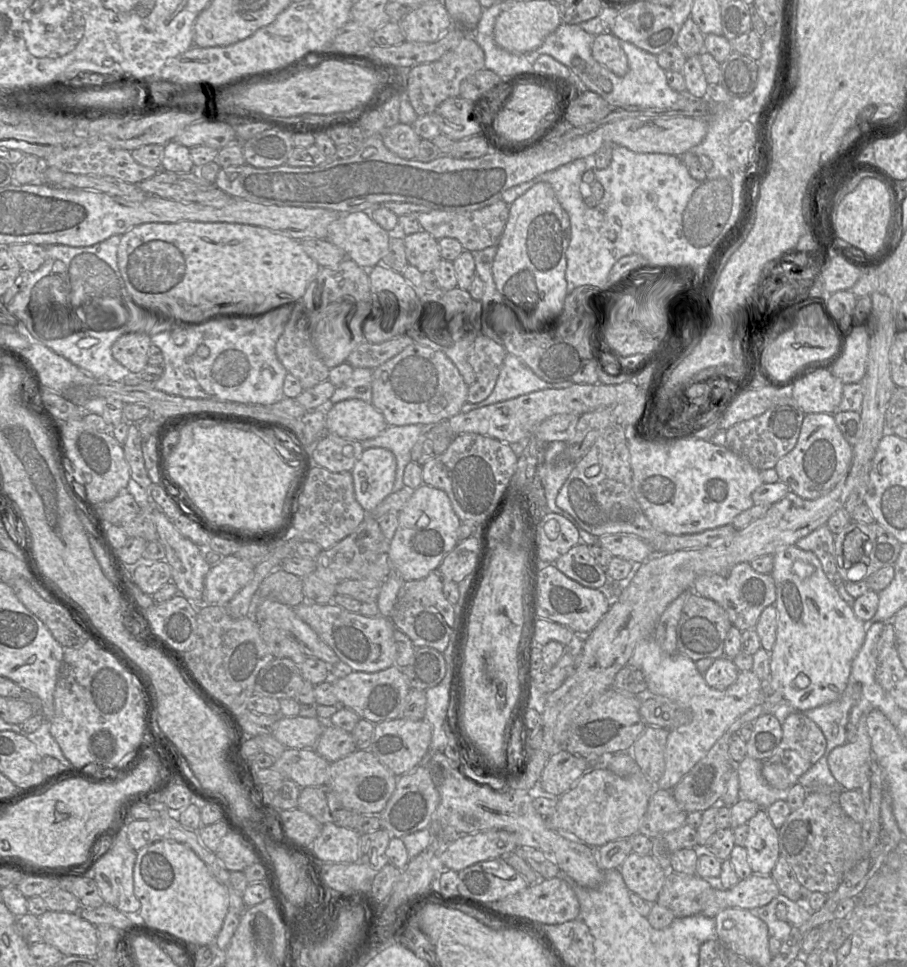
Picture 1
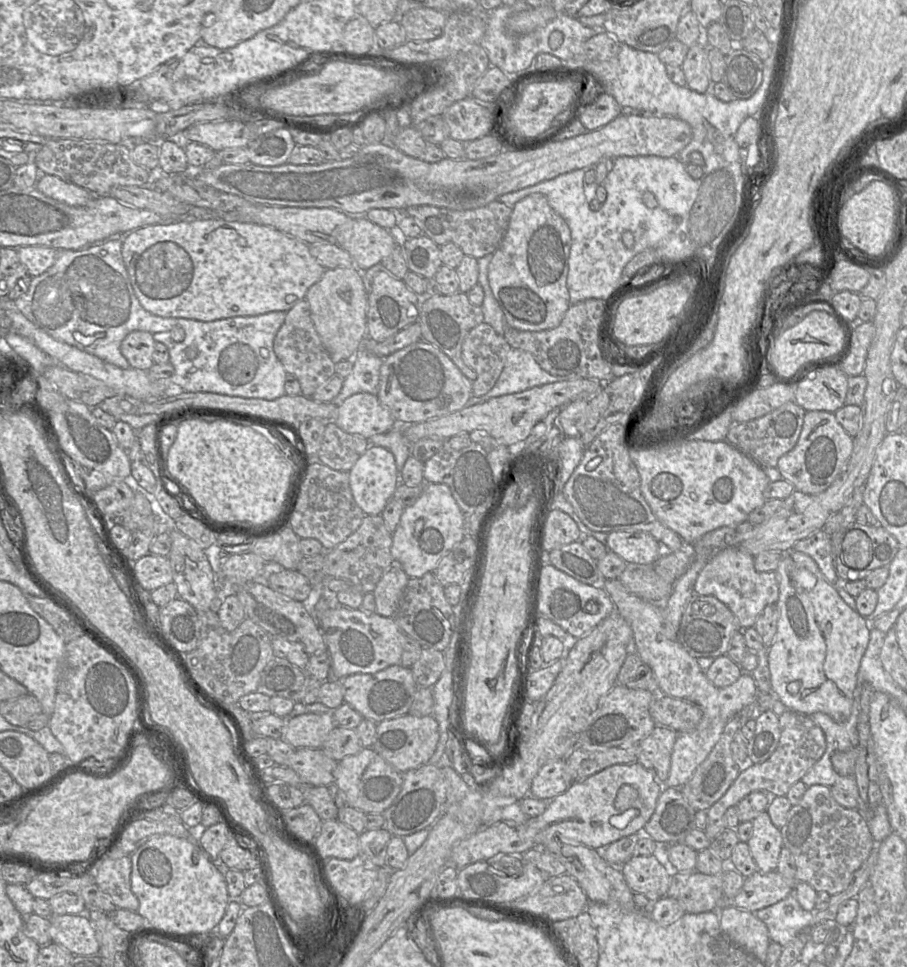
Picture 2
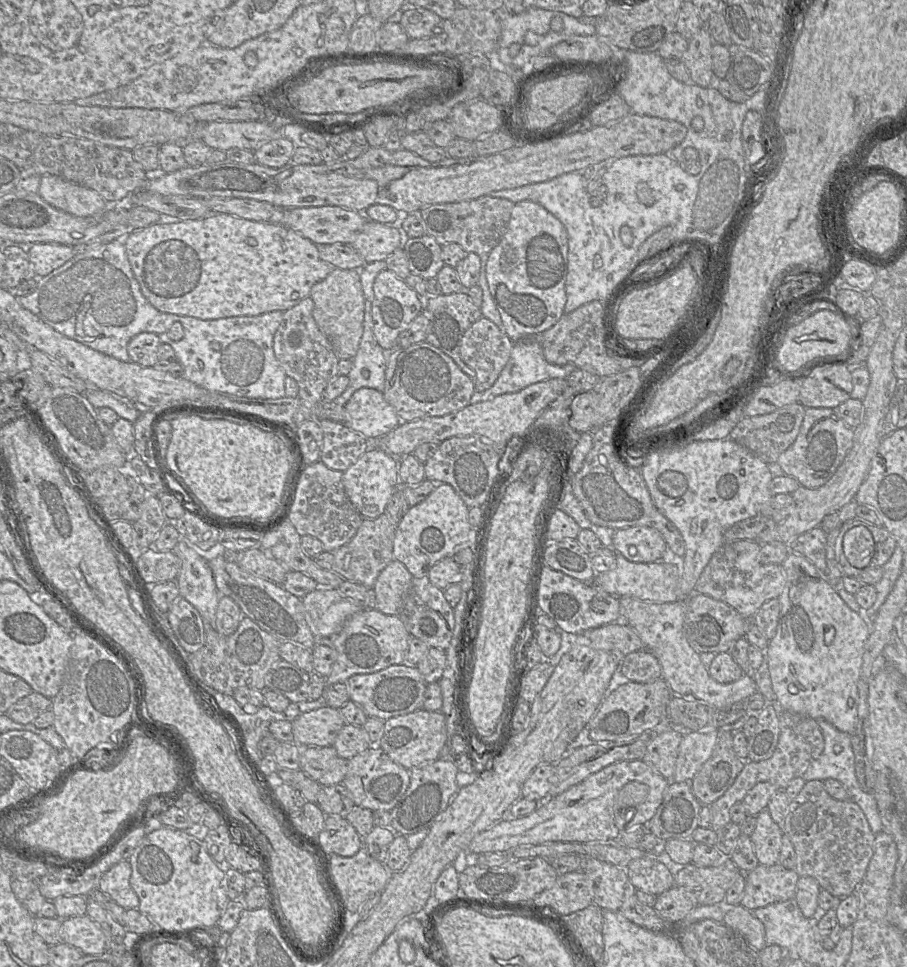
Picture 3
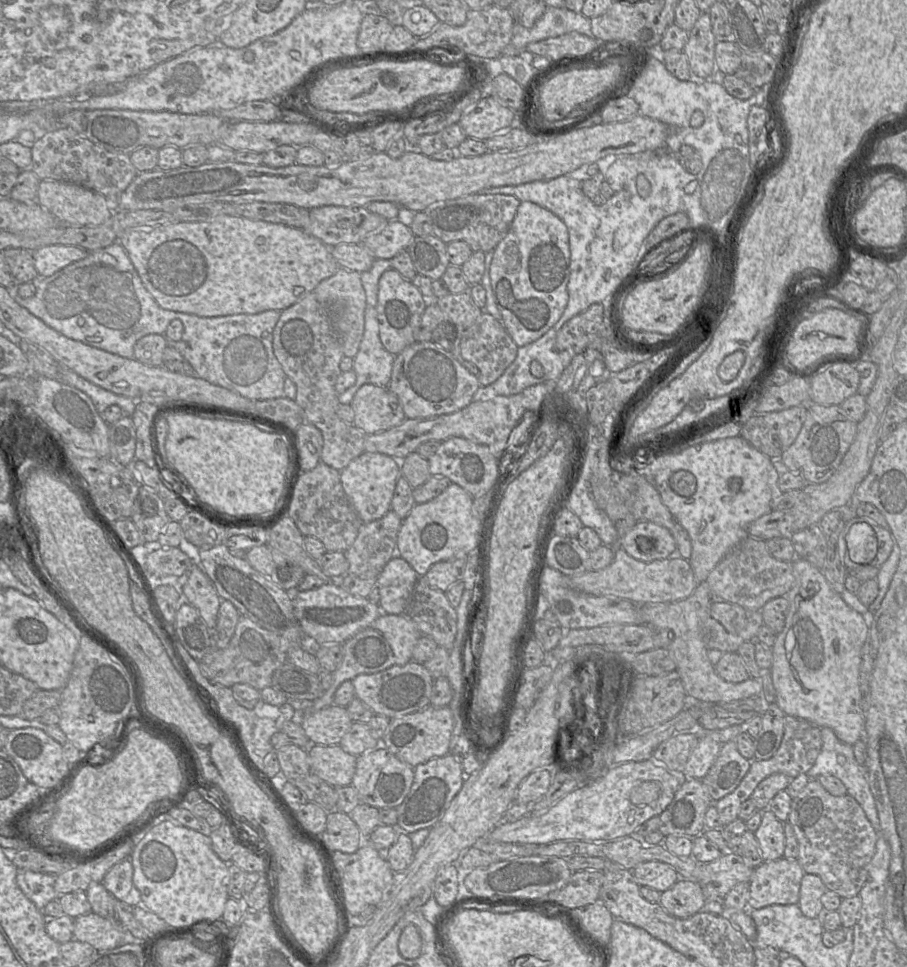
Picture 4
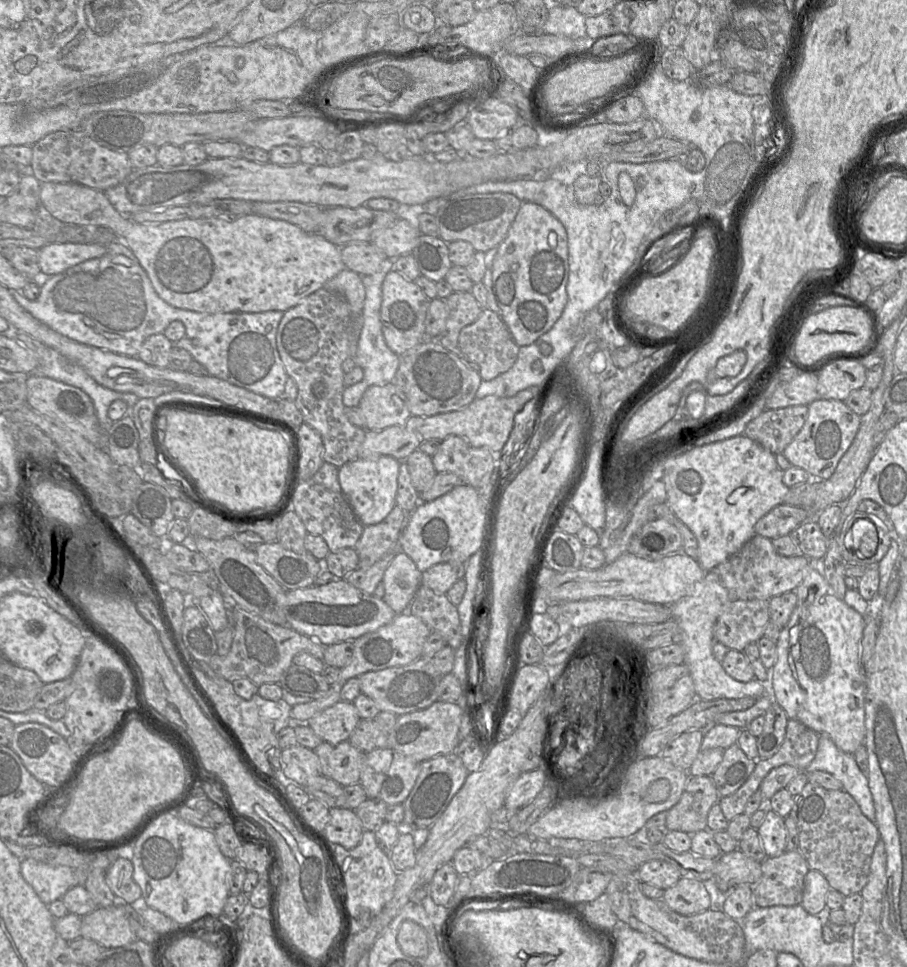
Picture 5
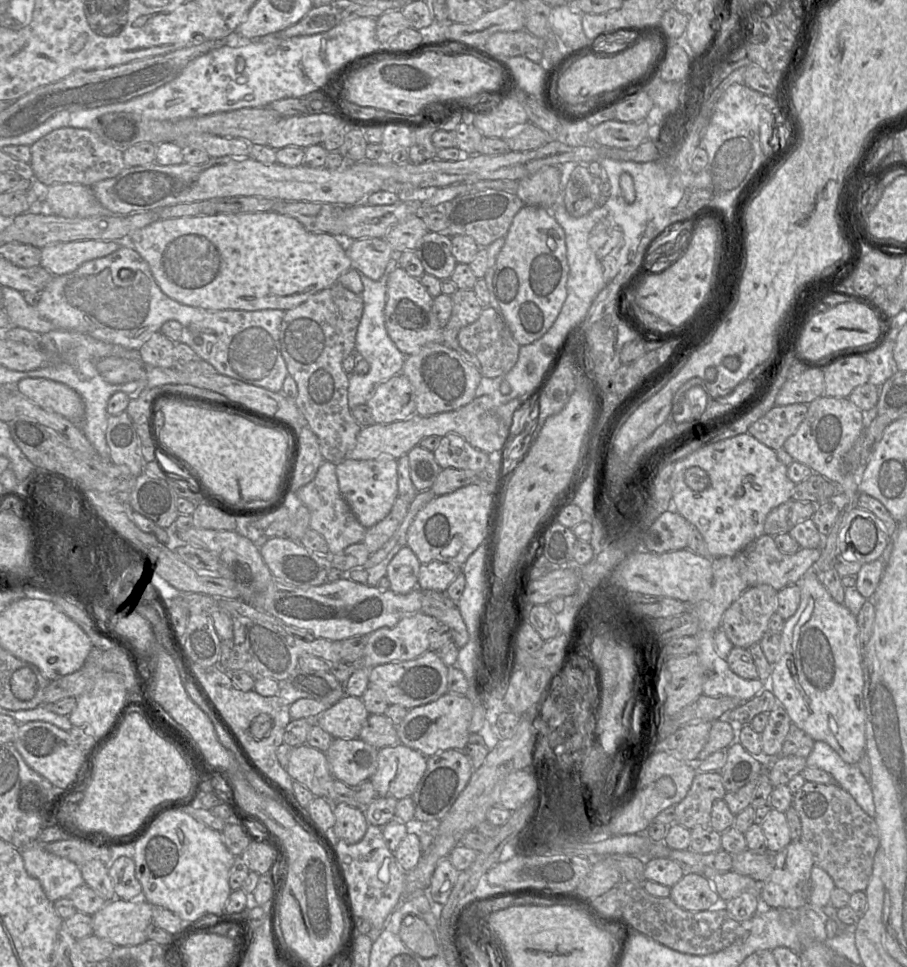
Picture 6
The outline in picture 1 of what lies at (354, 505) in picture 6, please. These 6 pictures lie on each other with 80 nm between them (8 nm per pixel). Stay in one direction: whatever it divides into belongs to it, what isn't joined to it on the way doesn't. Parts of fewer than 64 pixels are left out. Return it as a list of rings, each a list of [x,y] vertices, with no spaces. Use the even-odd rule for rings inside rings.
[[[386,448],[363,450],[351,474],[355,498],[366,513],[372,512],[393,492],[396,466],[395,455]],[[364,481],[367,483],[366,490],[362,490]]]

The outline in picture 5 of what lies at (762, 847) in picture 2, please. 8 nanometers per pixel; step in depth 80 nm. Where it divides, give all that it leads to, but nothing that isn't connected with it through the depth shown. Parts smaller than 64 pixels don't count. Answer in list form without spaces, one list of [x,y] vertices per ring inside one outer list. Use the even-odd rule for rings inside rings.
[[[769,809],[757,829],[767,857],[779,856],[786,851],[787,829],[784,818]]]

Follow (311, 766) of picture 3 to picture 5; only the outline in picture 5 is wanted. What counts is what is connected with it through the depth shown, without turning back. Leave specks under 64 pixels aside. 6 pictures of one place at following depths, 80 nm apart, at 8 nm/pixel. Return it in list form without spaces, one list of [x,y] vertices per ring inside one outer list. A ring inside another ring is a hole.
[[[349,741],[337,744],[322,742],[315,749],[321,765],[321,774],[340,785],[358,784],[366,753],[355,748]]]

